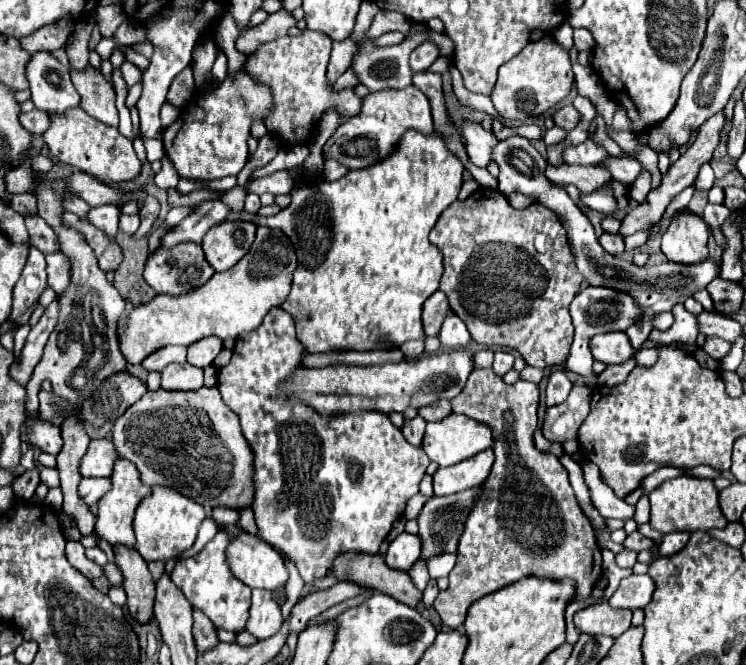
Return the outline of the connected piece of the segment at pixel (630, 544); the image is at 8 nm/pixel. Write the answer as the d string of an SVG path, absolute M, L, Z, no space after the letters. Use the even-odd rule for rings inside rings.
M633 531L633 533L627 535L627 539L623 541L623 547L625 547L625 549L631 549L631 551L635 551L635 553L645 551L645 549L651 549L651 545L653 545L653 541L649 541L647 537L643 537L639 531Z

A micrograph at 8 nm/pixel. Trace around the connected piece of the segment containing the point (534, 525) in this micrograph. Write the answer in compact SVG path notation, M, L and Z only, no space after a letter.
M475 369L467 379L465 389L451 401L453 413L463 413L479 423L489 425L495 437L493 443L495 463L491 475L483 485L481 499L477 501L465 523L465 531L459 539L457 563L449 573L449 587L445 591L439 591L433 603L443 625L451 629L459 629L463 625L471 603L475 603L483 595L495 593L519 581L521 577L531 575L541 579L571 577L577 581L575 599L587 599L595 583L603 575L601 551L597 547L593 527L575 499L567 471L553 453L537 451L533 445L533 433L537 429L537 405L539 405L539 387L535 383L519 379L517 383L507 385L501 377L493 373L493 369Z

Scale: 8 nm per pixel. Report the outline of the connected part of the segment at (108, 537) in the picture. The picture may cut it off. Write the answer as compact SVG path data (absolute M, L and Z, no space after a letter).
M119 459L115 463L115 473L111 477L111 491L99 501L99 511L97 511L97 523L95 523L95 533L107 541L111 547L117 545L125 545L125 547L133 547L135 545L135 533L133 533L133 515L137 505L141 503L143 497L147 497L151 493L151 489L147 485L141 483L139 479L139 471L135 469L135 465L131 465L131 461L127 459Z

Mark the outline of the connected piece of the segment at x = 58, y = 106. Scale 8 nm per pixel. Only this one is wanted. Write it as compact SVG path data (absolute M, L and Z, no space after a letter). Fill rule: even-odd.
M39 51L27 65L27 79L31 89L31 101L35 109L53 113L65 113L79 107L81 97L75 91L69 69L61 65L51 53Z

